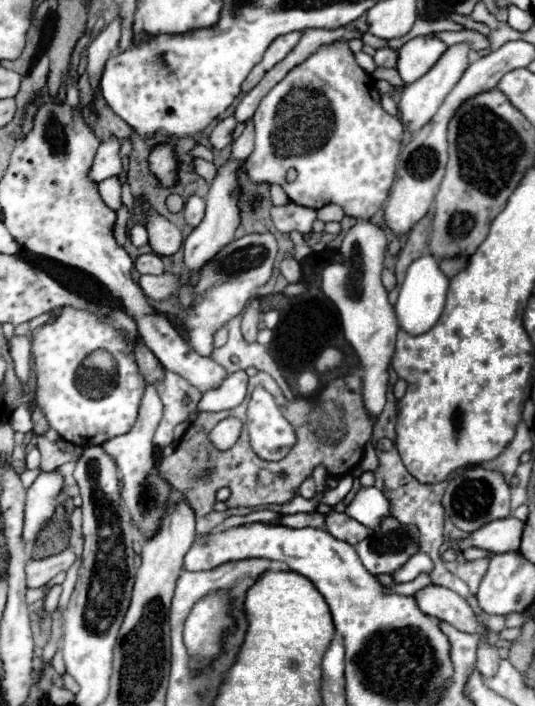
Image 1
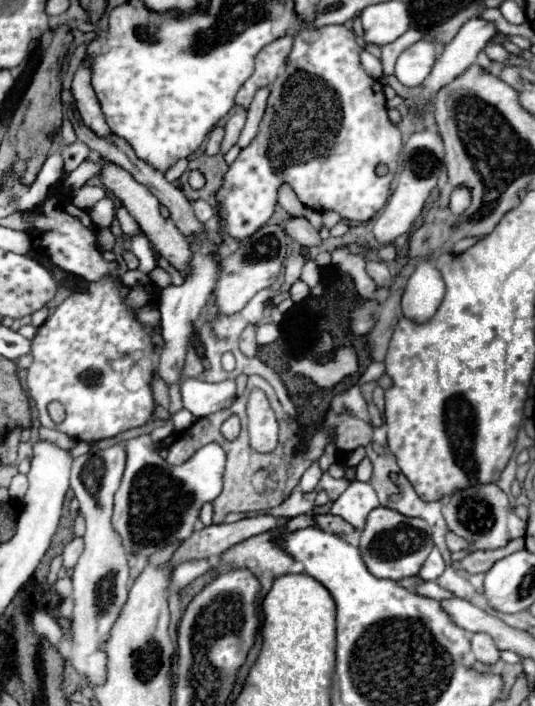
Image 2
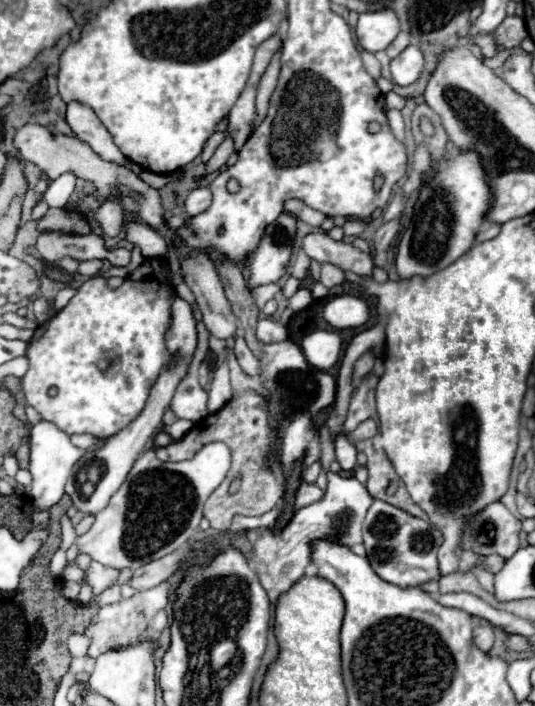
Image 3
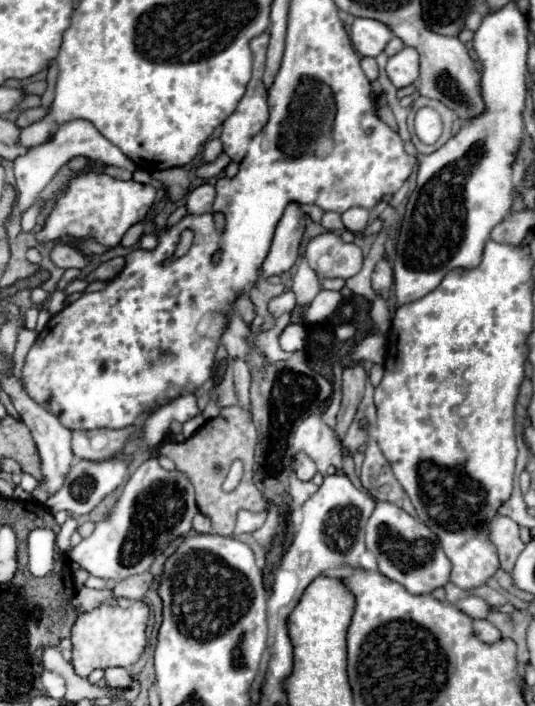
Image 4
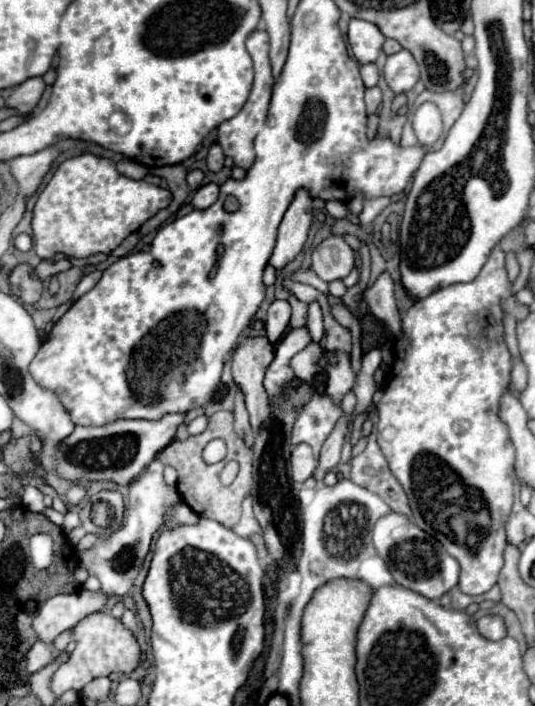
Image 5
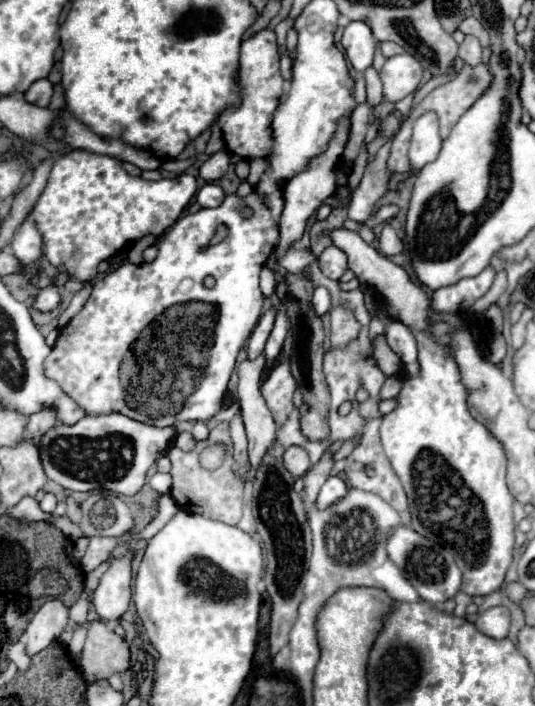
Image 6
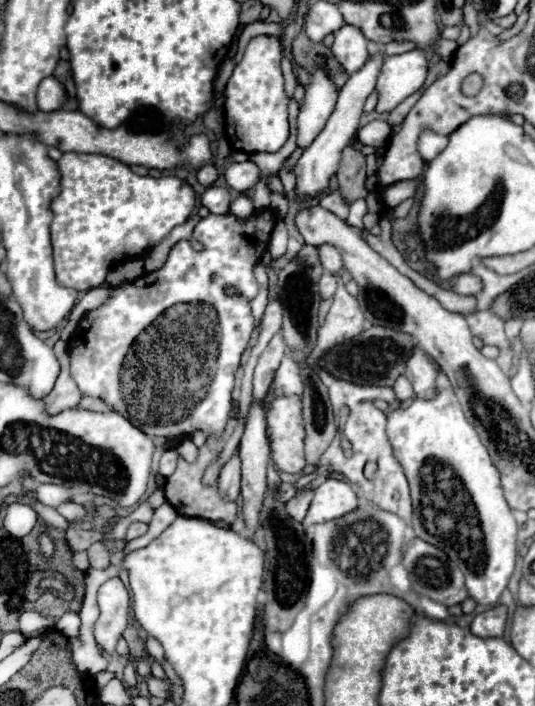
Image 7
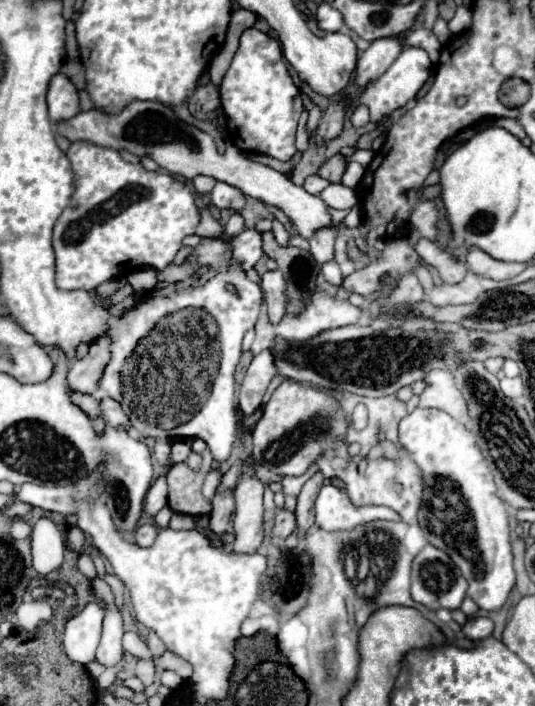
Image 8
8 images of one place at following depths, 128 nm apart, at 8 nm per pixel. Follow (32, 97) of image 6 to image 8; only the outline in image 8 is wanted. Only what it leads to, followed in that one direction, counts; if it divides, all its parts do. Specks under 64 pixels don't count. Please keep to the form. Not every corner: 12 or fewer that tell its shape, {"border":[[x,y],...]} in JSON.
{"border":[[64,74],[46,92],[52,122],[78,114],[78,90]]}

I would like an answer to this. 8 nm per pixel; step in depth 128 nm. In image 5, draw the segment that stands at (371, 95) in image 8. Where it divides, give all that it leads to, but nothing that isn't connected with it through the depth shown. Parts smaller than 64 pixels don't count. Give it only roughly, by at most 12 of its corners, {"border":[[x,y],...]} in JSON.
{"border":[[408,50],[388,56],[384,78],[396,94],[420,78]]}

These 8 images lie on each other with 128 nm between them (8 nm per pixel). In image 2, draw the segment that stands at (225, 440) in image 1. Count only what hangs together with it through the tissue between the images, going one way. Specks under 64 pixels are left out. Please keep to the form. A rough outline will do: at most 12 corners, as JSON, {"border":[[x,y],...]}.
{"border":[[230,416],[220,432],[226,440],[240,434],[240,418]]}

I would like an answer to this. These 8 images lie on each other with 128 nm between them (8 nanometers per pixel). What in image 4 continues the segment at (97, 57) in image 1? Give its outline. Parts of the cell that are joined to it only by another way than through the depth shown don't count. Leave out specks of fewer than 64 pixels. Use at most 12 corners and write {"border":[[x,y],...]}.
{"border":[[88,120],[64,122],[54,138],[14,160],[24,212],[76,156],[136,170]]}

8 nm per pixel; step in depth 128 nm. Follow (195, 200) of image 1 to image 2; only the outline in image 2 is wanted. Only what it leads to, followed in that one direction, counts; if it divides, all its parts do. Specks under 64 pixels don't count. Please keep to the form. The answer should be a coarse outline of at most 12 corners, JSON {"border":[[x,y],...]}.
{"border":[[206,200],[192,202],[196,218],[202,224],[214,216]]}

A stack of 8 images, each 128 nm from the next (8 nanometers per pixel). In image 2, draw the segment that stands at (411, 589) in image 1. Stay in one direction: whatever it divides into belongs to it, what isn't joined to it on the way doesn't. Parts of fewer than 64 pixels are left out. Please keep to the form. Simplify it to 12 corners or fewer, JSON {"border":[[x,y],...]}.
{"border":[[424,581],[415,589],[420,596],[442,600],[452,596],[435,581]]}

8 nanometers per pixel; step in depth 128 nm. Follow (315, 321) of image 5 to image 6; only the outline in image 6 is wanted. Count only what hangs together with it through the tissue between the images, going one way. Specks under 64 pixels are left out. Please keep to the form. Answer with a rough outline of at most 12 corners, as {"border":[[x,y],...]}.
{"border":[[316,288],[312,308],[318,316],[330,310],[330,294]]}

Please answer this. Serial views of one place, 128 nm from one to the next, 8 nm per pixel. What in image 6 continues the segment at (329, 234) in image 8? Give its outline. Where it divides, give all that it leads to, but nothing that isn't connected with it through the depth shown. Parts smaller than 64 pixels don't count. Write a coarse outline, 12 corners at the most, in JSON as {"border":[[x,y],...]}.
{"border":[[328,246],[318,256],[326,278],[338,280],[346,270],[346,254]]}

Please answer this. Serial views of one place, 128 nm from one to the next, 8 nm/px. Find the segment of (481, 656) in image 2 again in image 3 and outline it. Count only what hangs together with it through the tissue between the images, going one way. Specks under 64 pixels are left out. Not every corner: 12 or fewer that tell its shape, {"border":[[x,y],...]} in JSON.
{"border":[[474,628],[474,644],[488,652],[494,644],[492,628]]}

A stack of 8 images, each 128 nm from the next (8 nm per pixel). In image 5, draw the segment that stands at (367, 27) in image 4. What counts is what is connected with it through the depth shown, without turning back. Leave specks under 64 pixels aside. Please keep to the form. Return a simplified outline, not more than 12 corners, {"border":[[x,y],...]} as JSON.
{"border":[[352,18],[348,42],[360,64],[374,62],[384,36],[376,24]]}

